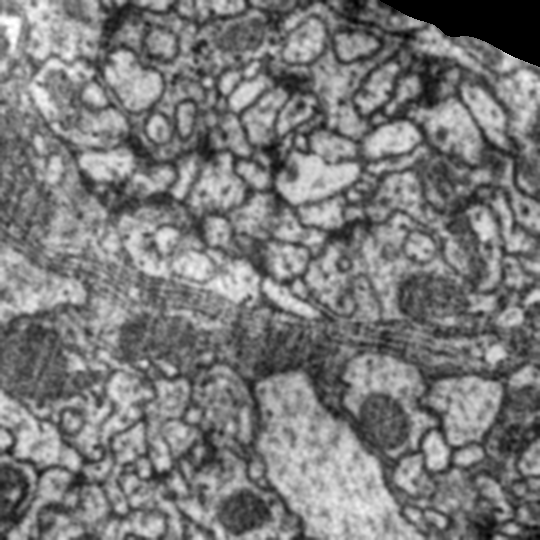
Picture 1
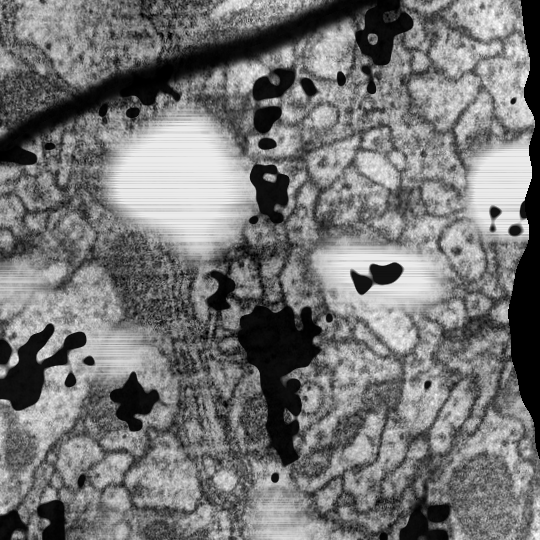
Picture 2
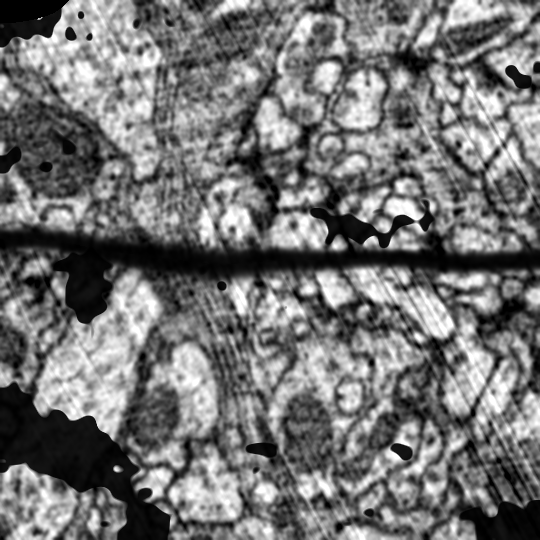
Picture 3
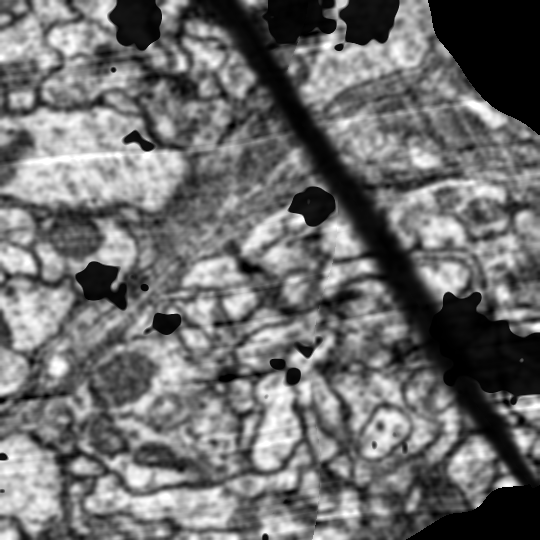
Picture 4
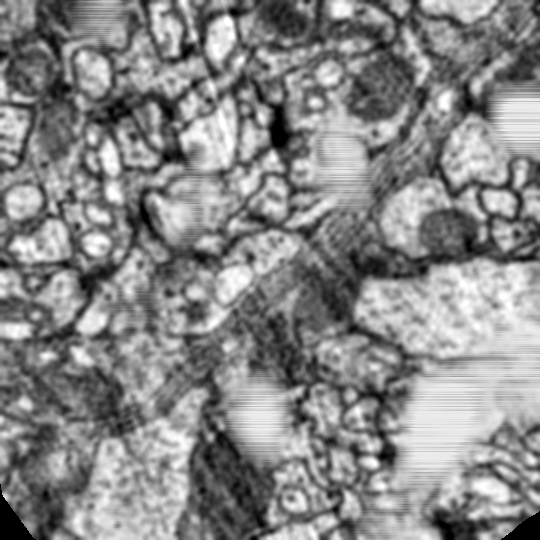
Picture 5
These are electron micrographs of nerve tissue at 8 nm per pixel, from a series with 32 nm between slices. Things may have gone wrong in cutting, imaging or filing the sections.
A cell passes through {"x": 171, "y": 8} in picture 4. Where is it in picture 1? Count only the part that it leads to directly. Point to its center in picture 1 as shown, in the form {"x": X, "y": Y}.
{"x": 239, "y": 514}

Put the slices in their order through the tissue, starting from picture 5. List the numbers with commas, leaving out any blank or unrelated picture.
5, 1, 3, 2, 4

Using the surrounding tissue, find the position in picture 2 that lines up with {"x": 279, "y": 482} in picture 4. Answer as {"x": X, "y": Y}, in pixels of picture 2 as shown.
{"x": 429, "y": 338}

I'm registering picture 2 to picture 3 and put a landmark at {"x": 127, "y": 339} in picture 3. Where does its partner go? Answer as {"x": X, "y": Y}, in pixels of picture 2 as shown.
{"x": 87, "y": 327}

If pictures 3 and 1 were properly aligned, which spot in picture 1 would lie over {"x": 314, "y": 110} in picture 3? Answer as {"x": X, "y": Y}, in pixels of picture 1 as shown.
{"x": 118, "y": 124}

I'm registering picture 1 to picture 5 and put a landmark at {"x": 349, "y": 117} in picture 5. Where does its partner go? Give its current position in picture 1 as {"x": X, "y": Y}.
{"x": 393, "y": 287}

